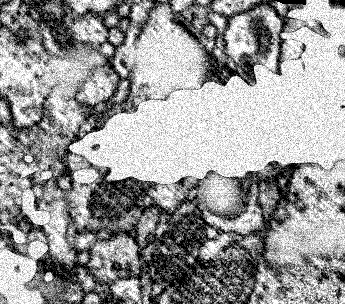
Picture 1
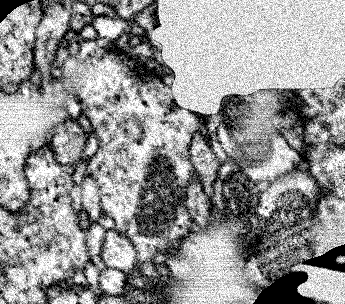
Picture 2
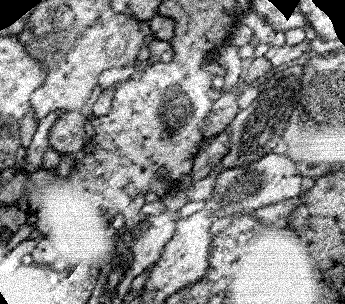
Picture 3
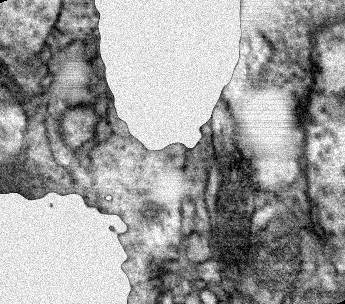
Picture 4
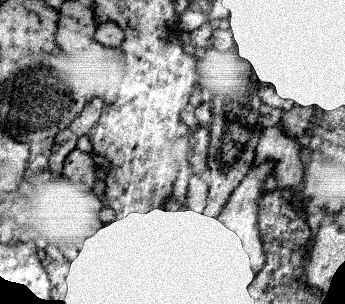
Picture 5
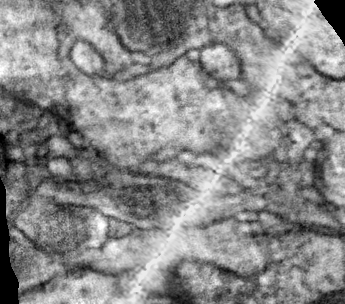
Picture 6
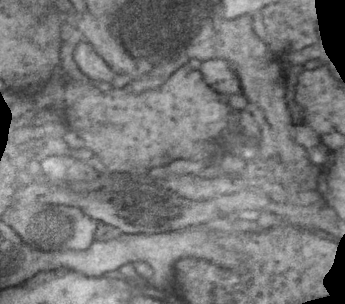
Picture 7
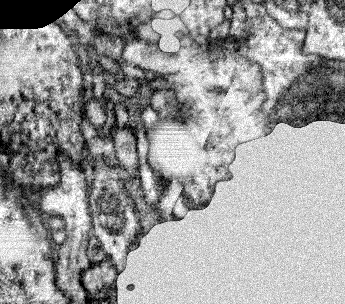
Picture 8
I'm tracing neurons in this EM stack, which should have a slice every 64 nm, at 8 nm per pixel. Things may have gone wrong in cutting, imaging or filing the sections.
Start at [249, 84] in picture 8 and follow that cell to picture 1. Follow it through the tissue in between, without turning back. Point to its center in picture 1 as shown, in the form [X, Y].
[99, 85]

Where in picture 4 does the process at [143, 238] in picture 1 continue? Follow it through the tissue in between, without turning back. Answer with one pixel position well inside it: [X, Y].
[192, 182]

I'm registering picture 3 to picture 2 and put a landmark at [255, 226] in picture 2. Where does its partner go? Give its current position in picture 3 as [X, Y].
[290, 107]

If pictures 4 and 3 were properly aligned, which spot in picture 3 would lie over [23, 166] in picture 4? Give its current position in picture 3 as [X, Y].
[47, 73]

